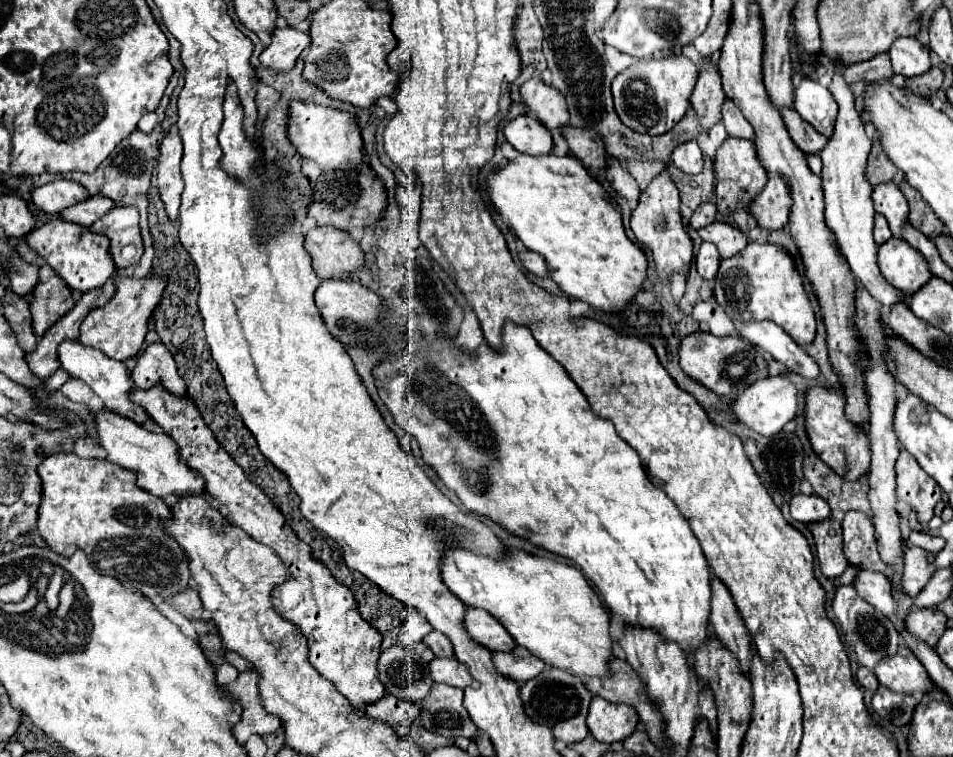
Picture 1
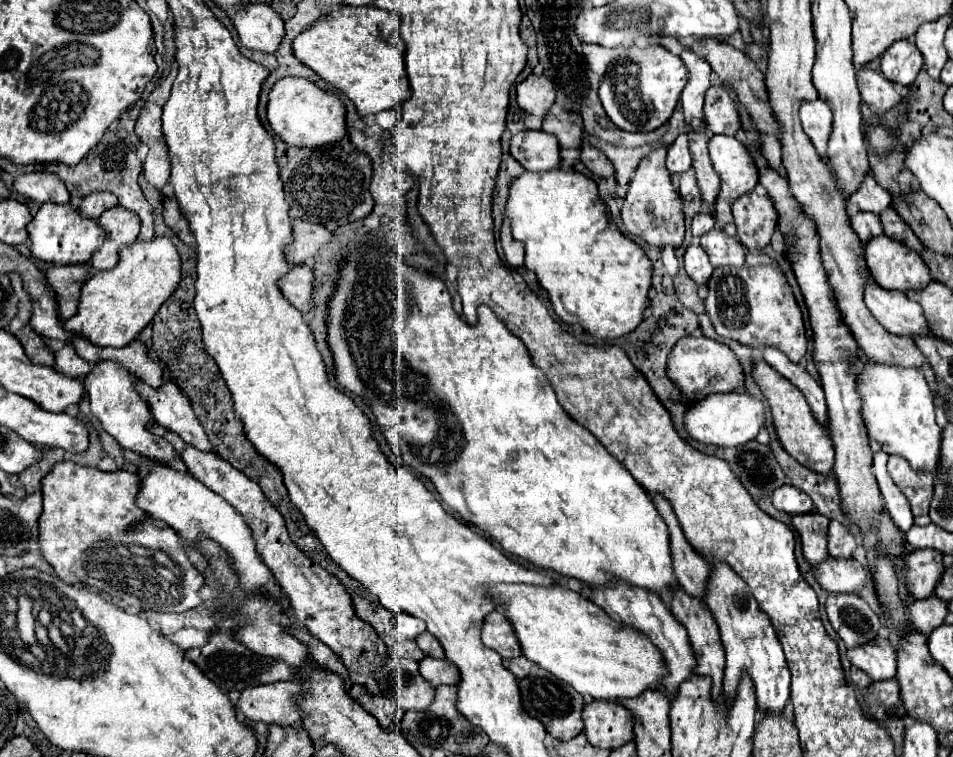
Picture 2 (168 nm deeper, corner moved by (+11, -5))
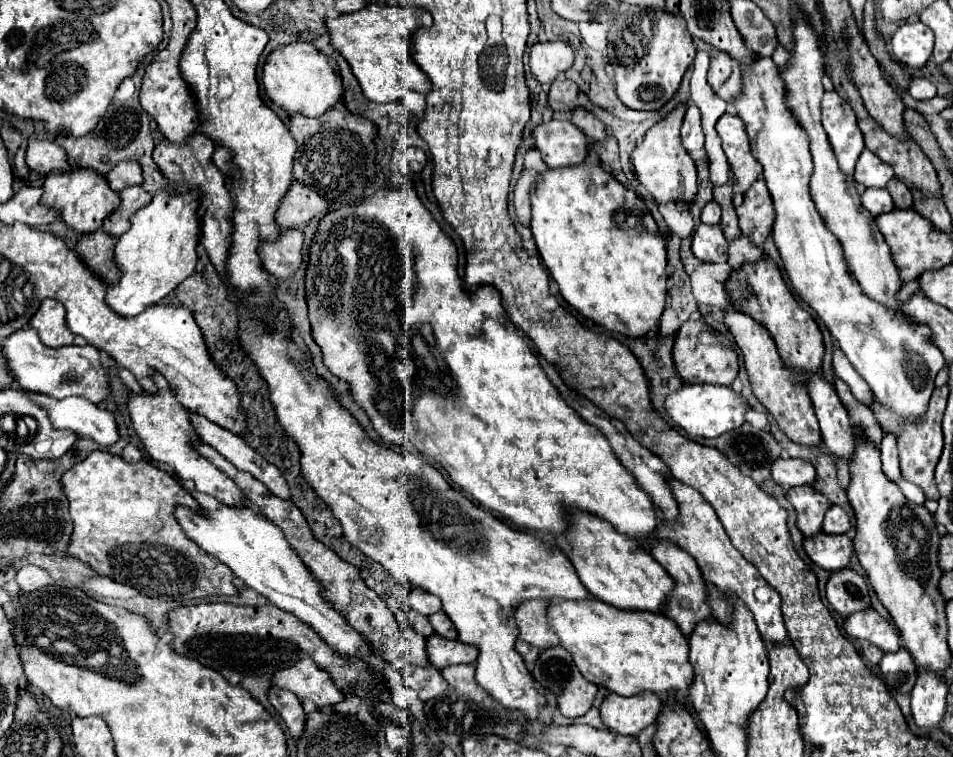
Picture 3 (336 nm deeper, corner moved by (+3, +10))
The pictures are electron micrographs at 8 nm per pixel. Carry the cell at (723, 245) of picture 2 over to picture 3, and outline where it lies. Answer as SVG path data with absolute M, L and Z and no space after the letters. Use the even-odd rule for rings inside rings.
M744 235L728 243L728 265L734 269L746 261L758 261L760 257L762 257L762 249L752 245L752 241L748 241L748 237Z

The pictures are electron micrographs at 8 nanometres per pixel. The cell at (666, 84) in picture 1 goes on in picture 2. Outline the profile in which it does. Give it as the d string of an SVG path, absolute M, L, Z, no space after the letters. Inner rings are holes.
M634 44L608 66L600 84L600 100L608 118L618 128L628 132L650 132L668 122L686 82L688 70L680 56L674 56L658 44L646 48Z

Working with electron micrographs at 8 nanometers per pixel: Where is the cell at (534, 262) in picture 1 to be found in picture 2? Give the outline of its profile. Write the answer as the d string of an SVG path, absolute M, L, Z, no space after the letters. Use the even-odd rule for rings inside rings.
M504 218L502 232L500 232L500 240L502 240L502 248L504 248L504 254L506 254L508 264L510 266L522 266L524 264L524 244L520 244L518 240L512 238L508 218Z

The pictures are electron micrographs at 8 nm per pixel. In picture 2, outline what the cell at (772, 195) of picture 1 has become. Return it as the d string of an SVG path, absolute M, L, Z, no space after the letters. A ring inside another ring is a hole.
M756 192L740 196L732 204L736 238L750 252L762 250L770 244L774 228L778 224L778 212L768 196L760 196Z

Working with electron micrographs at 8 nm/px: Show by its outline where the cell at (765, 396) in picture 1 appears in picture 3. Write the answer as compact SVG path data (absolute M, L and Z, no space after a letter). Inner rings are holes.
M682 385L666 399L666 411L688 433L696 437L718 437L744 425L744 415L750 409L748 401L730 387L720 385Z

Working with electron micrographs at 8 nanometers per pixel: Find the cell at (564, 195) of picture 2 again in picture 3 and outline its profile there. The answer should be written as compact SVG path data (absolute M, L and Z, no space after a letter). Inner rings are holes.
M566 119L544 121L538 127L534 127L532 139L536 149L542 153L544 163L550 169L538 175L538 181L530 191L532 205L530 229L546 269L558 283L560 295L580 315L602 325L608 331L616 331L628 337L642 337L650 333L658 325L664 311L668 275L666 275L666 245L644 201L640 201L634 191L620 185L612 177L612 173L606 173L602 167L582 165L586 157L588 139L570 121Z

